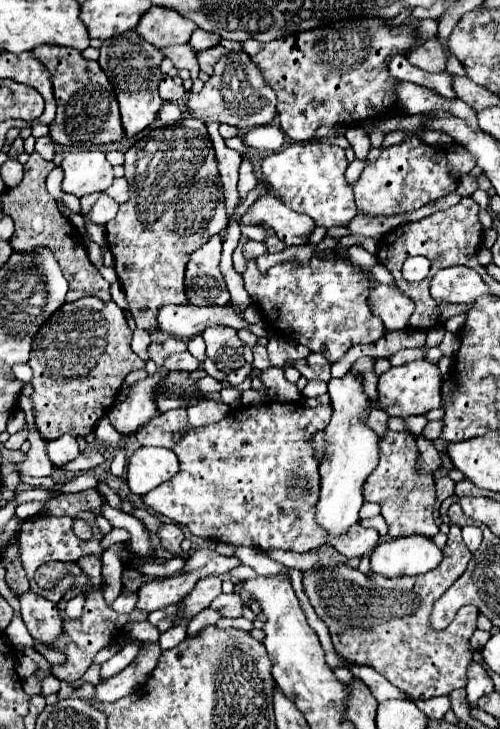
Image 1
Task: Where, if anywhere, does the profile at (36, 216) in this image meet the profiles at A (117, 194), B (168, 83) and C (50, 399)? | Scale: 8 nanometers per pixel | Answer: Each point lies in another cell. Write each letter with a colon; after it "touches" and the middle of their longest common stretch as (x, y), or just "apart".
A: apart
B: apart
C: touches (91, 296)

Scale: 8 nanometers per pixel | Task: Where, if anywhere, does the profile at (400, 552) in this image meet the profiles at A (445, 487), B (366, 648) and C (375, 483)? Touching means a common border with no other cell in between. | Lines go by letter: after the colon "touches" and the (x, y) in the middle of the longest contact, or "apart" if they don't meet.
A: apart
B: touches (411, 575)
C: touches (409, 535)

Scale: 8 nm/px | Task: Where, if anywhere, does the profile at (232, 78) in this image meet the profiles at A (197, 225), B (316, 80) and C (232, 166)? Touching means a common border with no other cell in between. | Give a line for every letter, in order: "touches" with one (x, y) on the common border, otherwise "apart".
A: touches (195, 117)
B: touches (264, 81)
C: touches (213, 120)

